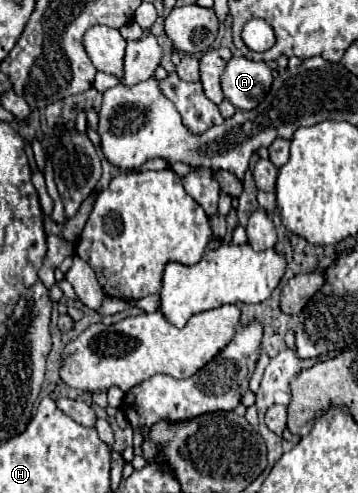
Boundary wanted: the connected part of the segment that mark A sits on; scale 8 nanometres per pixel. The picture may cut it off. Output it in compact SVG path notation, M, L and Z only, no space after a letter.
M233 56L221 76L225 98L239 110L253 110L271 88L273 76L265 62L253 62L243 56Z

